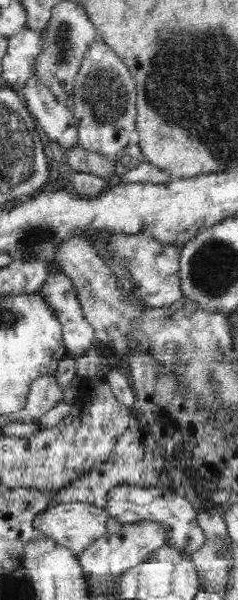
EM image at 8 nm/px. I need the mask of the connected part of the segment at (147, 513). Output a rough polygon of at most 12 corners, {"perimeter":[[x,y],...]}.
{"perimeter":[[122,481],[105,511],[121,525],[166,524],[191,557],[206,540],[198,511],[171,487]]}

